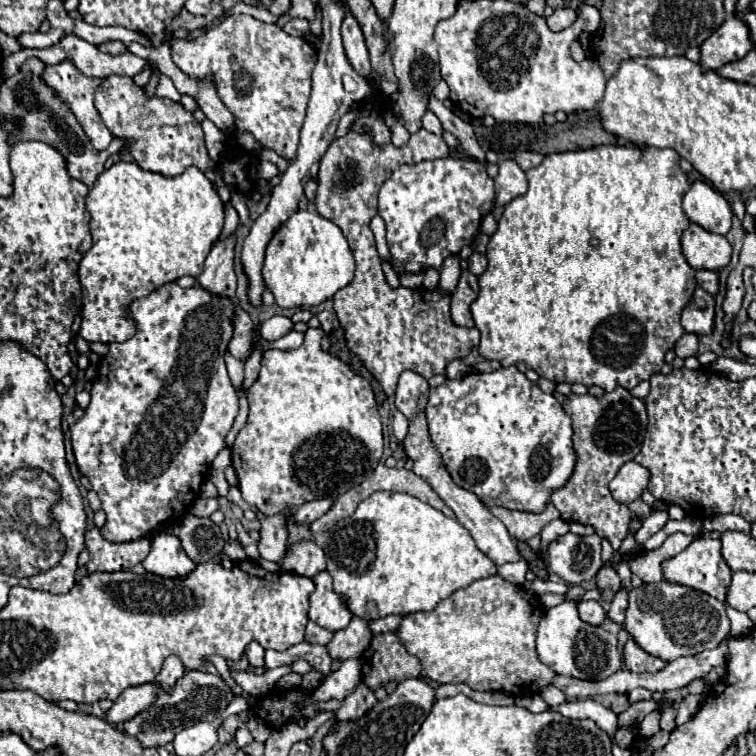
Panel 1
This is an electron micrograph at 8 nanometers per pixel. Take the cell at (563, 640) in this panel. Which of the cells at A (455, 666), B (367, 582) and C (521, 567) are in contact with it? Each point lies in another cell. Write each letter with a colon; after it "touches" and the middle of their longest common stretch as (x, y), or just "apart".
A: touches (535, 648)
B: apart
C: apart

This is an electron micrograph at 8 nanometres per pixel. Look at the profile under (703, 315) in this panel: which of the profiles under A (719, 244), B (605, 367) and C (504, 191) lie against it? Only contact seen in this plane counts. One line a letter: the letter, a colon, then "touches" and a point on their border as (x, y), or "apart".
A: apart
B: touches (683, 308)
C: apart

